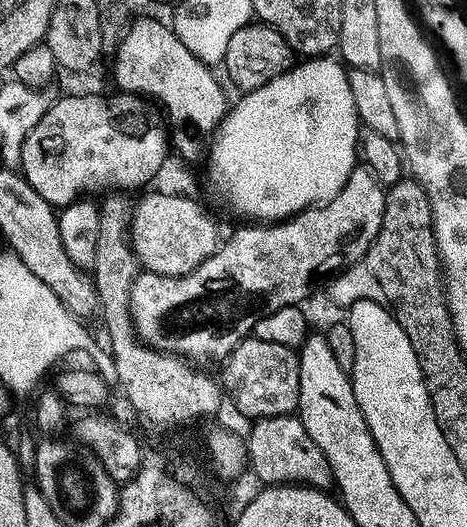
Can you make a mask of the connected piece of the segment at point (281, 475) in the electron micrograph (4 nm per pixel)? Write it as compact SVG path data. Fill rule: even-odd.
M276 416L253 422L251 427L252 432L246 435L246 459L264 485L299 485L327 492L336 487L326 453L314 445L314 437L306 433L306 425L298 417Z

